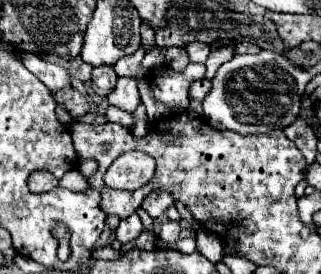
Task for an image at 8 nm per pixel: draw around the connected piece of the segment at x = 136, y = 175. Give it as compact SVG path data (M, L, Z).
M140 150L124 152L106 172L106 186L122 190L138 190L154 176L156 160Z

